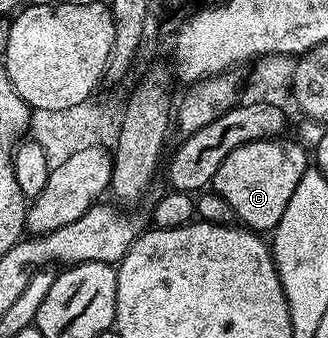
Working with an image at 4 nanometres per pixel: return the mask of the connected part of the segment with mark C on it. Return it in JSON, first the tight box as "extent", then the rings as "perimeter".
{"extent":[210,138,309,233],"perimeter":[[[287,138],[262,139],[233,149],[210,182],[214,191],[233,205],[236,220],[256,233],[274,232],[293,189],[297,189],[297,181],[309,170],[308,152],[294,138]]]}

